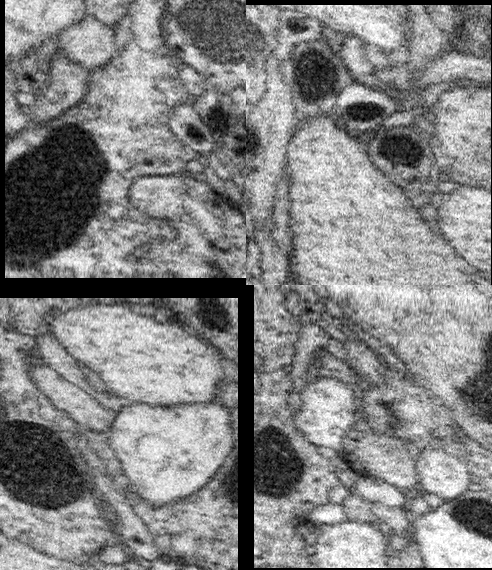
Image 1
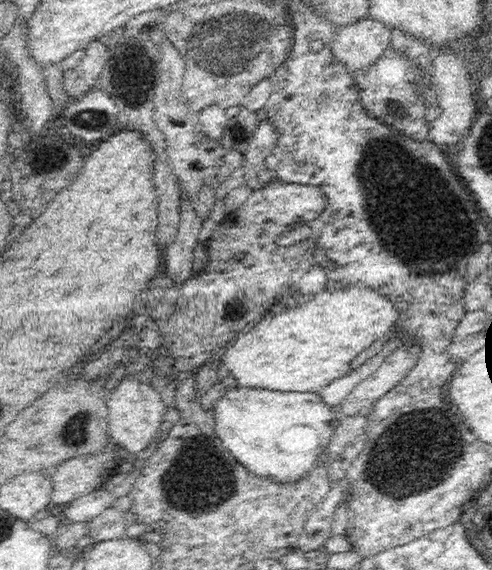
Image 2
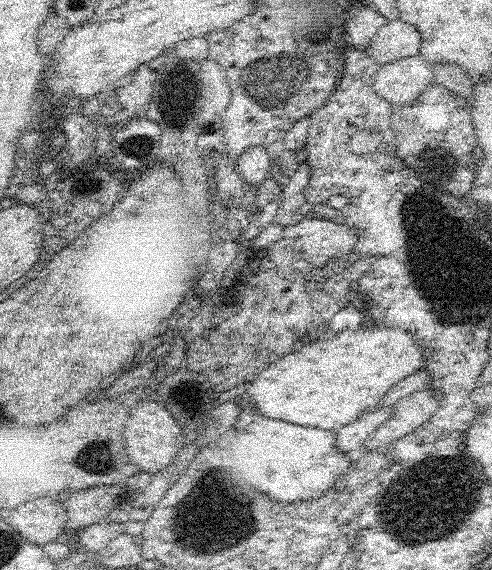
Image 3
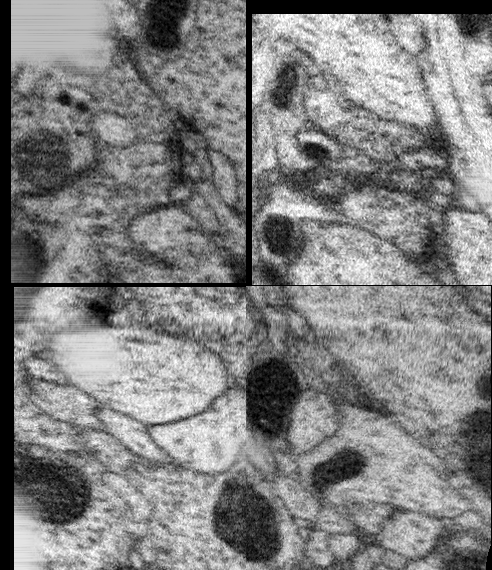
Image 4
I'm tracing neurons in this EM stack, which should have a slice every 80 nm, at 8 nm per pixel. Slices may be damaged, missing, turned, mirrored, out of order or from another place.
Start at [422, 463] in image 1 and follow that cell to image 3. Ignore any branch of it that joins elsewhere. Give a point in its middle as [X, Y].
[38, 523]

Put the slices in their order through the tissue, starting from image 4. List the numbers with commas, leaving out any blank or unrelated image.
4, 3, 2, 1

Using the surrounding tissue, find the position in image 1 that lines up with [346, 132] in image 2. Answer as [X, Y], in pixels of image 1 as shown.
[109, 124]

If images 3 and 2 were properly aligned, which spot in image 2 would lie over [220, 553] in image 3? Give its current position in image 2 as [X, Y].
[207, 522]

